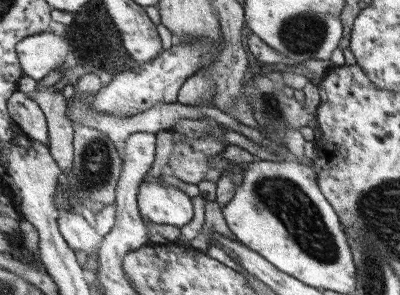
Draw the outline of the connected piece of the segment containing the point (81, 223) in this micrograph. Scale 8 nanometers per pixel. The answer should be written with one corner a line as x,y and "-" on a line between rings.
63,209
59,218
59,227
65,240
68,240
74,250
93,254
100,249
104,236
95,232
94,227
81,215
81,212

